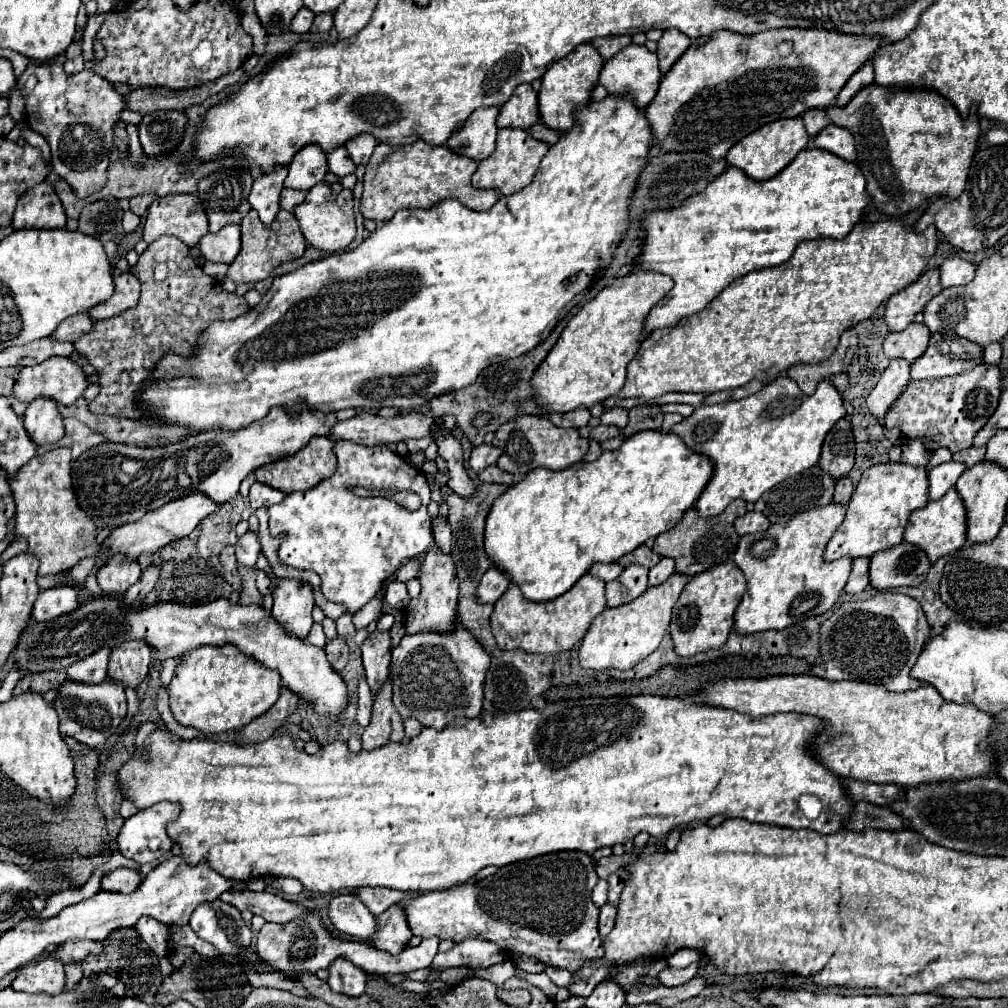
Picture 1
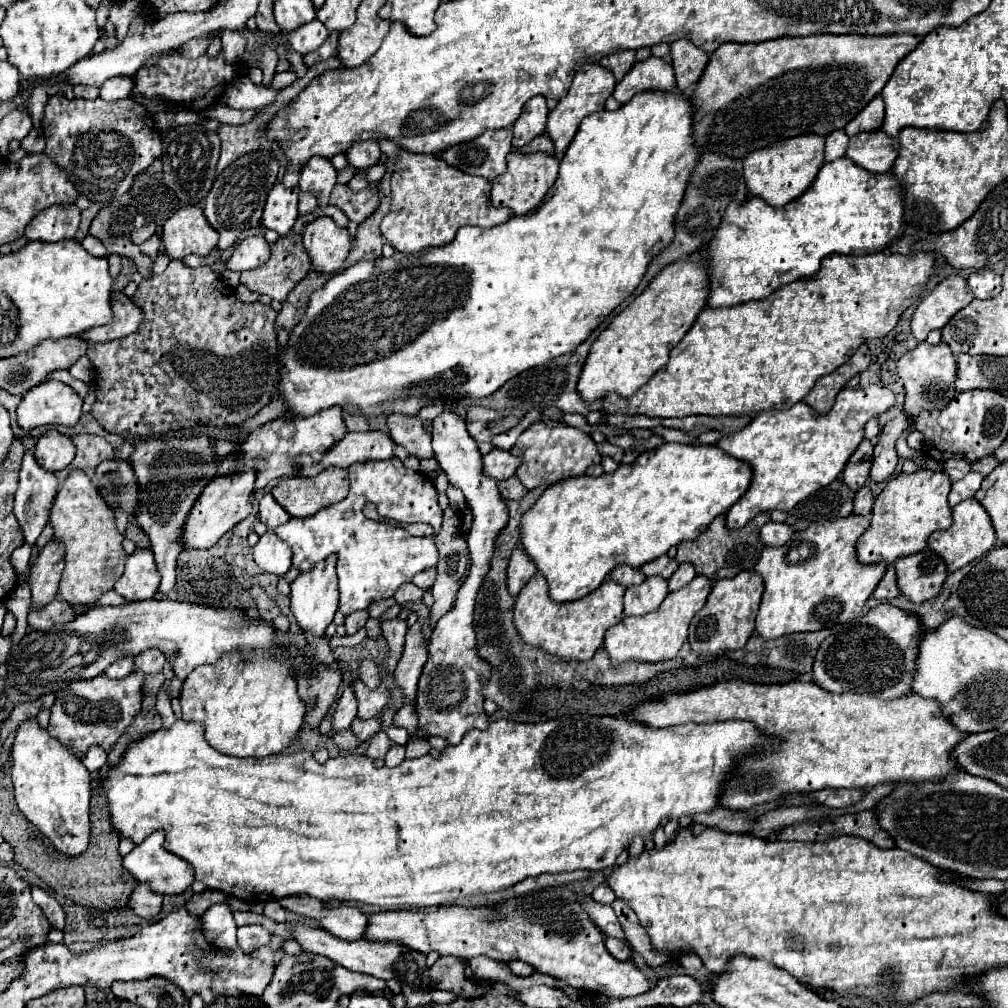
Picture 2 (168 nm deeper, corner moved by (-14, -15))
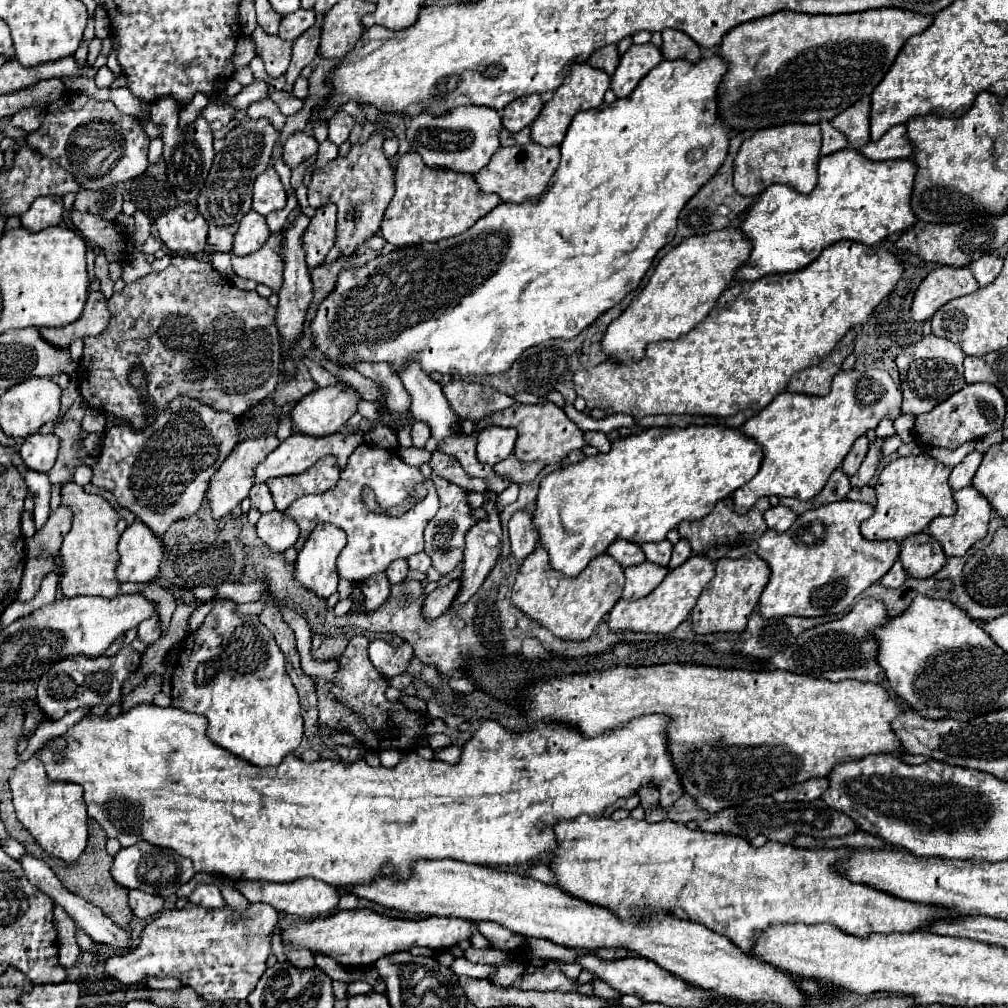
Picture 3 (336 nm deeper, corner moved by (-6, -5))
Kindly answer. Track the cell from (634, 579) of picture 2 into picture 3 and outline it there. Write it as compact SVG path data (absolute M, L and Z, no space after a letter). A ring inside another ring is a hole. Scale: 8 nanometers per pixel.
M614 540L608 550L606 550L612 558L616 558L616 562L624 568L628 566L636 566L642 564L646 558L642 554L642 548L630 540Z

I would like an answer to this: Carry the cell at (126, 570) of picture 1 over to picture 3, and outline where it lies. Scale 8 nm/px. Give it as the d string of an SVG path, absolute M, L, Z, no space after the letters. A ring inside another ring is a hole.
M140 520L130 524L118 544L118 582L150 582L158 574L164 556L164 542Z

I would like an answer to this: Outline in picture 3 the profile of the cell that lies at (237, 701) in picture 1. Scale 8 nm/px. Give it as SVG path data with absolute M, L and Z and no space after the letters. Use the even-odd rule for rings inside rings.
M218 600L202 626L182 640L178 664L172 672L172 706L206 716L210 722L208 738L216 746L222 746L254 766L278 766L302 742L304 720L298 692L284 668L284 654L280 652L274 634L258 620L258 616L240 616L236 606L238 604L232 600Z

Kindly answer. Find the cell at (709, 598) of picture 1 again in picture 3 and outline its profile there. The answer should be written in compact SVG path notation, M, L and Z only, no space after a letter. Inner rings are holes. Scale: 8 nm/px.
M746 554L742 558L720 558L716 564L716 576L702 590L698 604L692 610L692 628L698 634L710 632L742 632L750 614L754 612L762 590L770 580L770 568L758 554Z

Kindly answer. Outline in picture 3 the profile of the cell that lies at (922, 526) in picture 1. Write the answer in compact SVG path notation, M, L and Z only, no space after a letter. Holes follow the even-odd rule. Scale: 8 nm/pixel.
M966 486L962 490L954 492L954 500L958 502L958 510L952 516L938 516L930 522L928 526L928 534L932 534L944 548L946 556L964 556L968 552L968 548L982 540L988 534L988 522L992 516L992 506L990 502L972 486Z

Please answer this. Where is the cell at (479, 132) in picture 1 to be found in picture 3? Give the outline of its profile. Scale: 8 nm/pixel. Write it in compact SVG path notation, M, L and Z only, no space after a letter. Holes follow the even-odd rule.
M458 106L442 116L434 114L418 114L412 116L406 128L406 138L412 148L422 156L424 164L436 170L454 170L464 174L480 172L492 158L492 154L500 148L498 132L502 128L500 114L486 106Z

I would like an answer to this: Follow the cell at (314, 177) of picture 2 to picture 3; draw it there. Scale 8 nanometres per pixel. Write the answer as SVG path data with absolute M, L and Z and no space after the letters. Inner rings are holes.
M294 132L284 142L284 162L288 168L294 168L308 158L312 158L318 150L318 142L310 132Z

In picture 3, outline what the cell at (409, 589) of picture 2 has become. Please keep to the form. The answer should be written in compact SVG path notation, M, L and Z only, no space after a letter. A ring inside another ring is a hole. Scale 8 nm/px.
M398 558L396 562L392 562L392 564L388 566L386 574L388 574L390 584L394 584L394 582L402 582L402 578L406 578L406 574L408 574L408 562L402 560L402 558Z

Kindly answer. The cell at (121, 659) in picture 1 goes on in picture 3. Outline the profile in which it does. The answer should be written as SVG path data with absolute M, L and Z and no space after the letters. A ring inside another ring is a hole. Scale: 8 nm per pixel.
M152 614L150 618L142 620L142 624L138 626L138 638L144 642L144 644L154 644L158 638L160 638L160 616L158 614Z

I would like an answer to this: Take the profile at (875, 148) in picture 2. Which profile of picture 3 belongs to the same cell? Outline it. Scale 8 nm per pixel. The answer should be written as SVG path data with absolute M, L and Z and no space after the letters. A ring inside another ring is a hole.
M898 124L892 126L880 140L868 142L860 152L870 160L896 160L910 158L914 154L914 146L906 134L906 126Z

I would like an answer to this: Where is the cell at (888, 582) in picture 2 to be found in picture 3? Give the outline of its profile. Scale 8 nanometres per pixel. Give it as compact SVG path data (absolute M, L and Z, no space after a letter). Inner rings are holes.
M898 560L898 562L888 570L888 574L880 580L880 584L890 586L890 588L898 588L898 586L902 586L902 584L906 582L906 578L908 578L908 574L906 574L906 570L904 570L902 562Z

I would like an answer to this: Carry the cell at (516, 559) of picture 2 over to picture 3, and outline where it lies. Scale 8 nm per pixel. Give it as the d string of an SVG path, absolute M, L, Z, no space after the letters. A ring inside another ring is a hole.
M518 510L510 518L508 528L510 528L512 554L518 562L522 562L538 546L538 528L532 522L532 510Z

